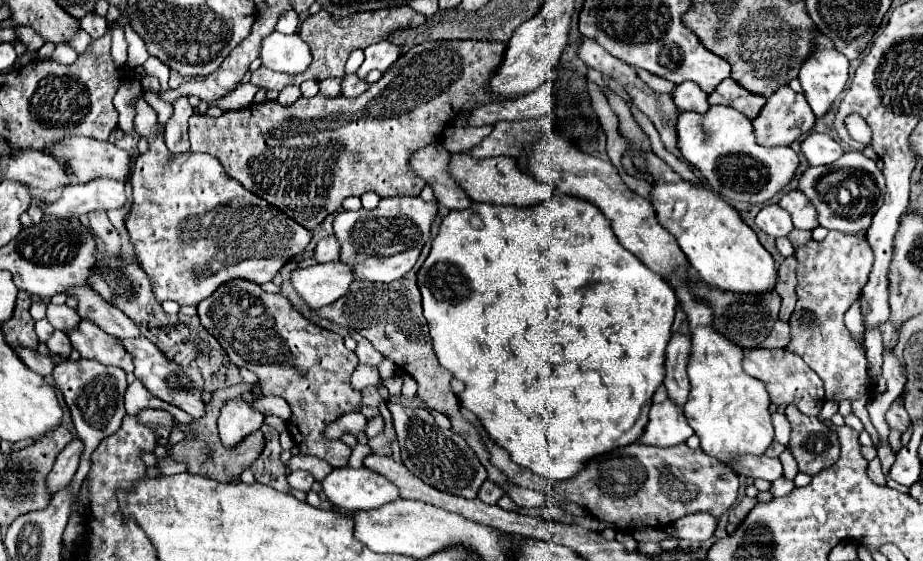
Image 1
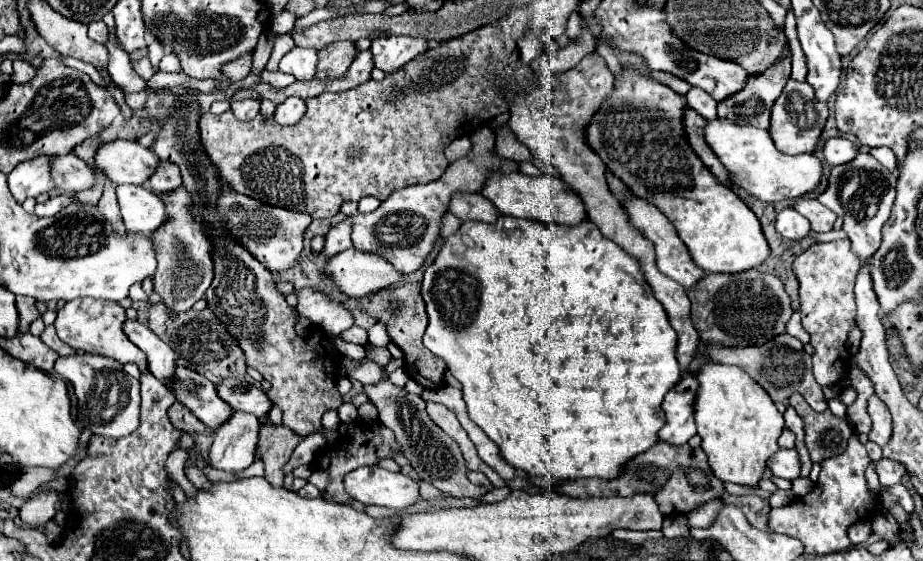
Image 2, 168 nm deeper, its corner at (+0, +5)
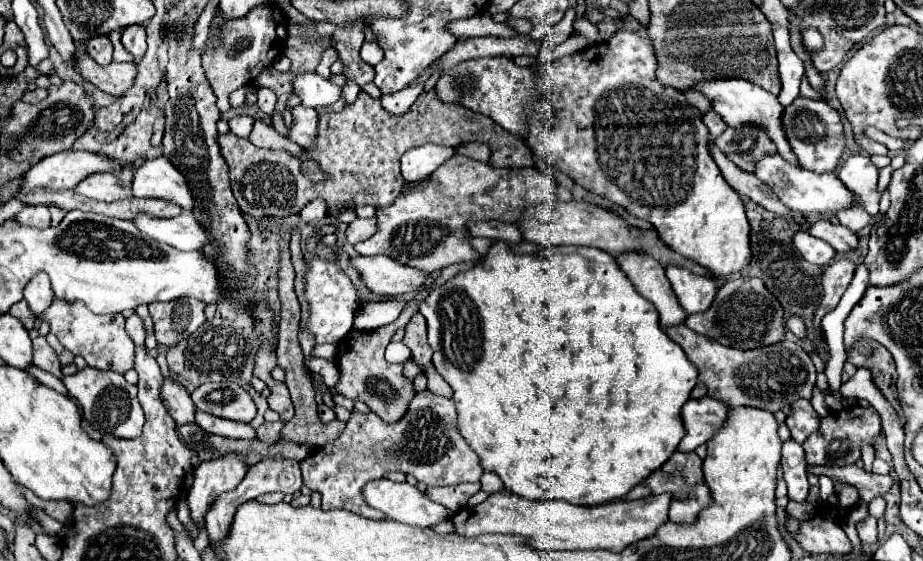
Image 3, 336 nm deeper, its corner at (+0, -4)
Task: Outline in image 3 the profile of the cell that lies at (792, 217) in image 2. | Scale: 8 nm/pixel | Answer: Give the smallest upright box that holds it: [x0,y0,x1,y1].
[794,231,836,267]

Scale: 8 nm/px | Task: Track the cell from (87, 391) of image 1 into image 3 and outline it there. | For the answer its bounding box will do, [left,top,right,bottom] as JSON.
[62,367,144,439]

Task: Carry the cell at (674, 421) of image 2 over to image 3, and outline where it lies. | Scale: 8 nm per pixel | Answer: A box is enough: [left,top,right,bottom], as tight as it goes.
[678,395,728,453]

